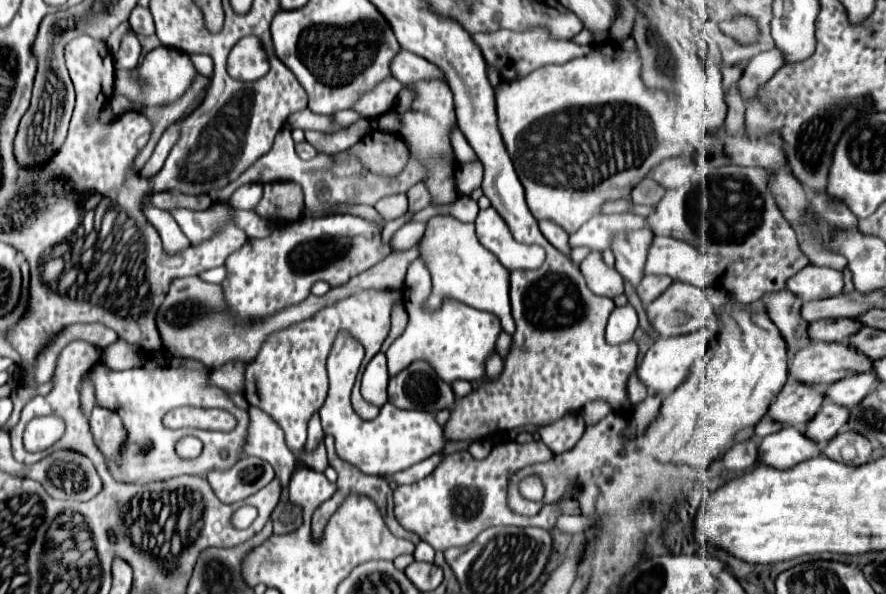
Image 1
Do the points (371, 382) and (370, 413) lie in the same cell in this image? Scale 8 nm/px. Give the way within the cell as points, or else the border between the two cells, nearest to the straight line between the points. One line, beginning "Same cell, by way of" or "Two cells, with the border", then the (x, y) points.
Two cells, with the border (365, 366), (365, 371), (361, 378), (362, 397), (380, 408)

